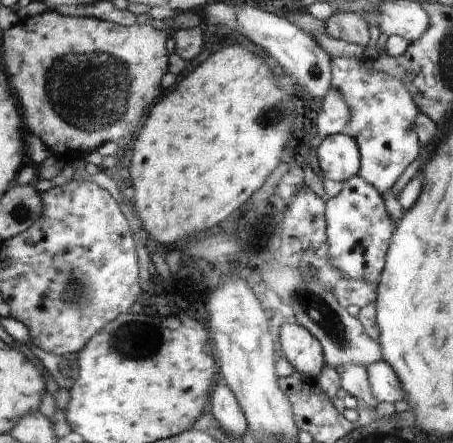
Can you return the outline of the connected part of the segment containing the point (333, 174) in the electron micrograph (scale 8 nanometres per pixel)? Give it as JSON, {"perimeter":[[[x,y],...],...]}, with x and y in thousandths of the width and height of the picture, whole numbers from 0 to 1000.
{"perimeter":[[[740,300],[720,307],[693,336],[702,359],[698,381],[713,402],[762,411],[795,388],[792,325],[775,305]]]}

